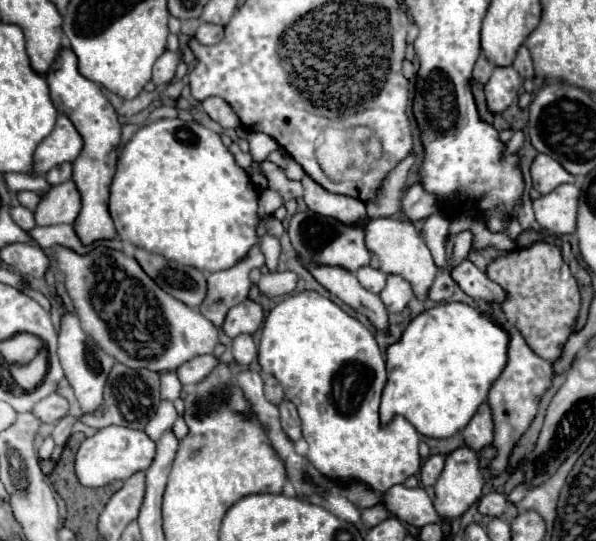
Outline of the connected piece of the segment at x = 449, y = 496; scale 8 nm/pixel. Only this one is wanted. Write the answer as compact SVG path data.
M464 444L446 456L444 470L434 486L434 506L440 516L456 518L482 496L482 488L484 478L478 452Z

